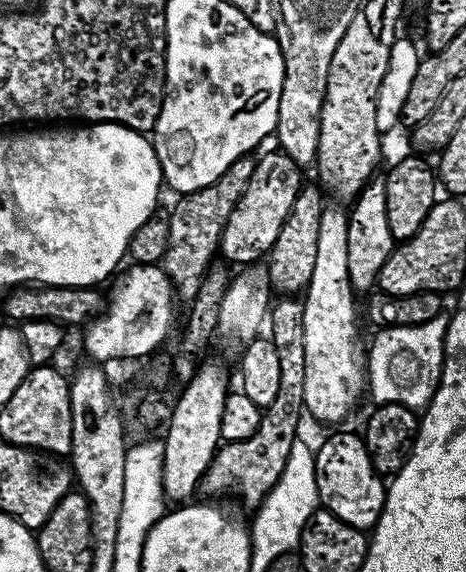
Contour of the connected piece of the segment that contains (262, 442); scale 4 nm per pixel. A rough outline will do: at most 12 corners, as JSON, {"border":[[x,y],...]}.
{"border":[[297,414],[261,415],[242,442],[225,442],[200,493],[260,506],[299,441]]}

